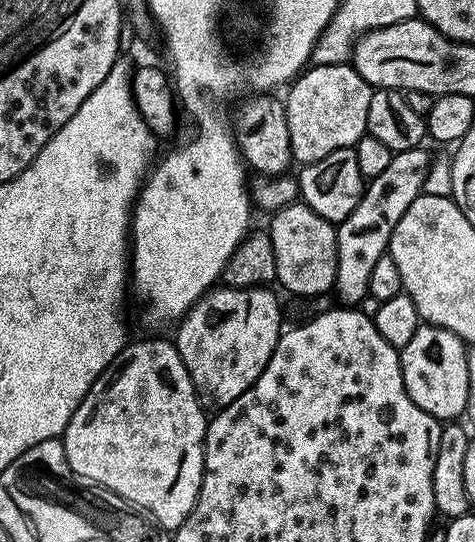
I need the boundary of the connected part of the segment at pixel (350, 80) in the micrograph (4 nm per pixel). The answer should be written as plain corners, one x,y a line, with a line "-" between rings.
349,63
310,66
293,80
288,91
289,96
284,96
283,102
290,133
290,153
298,164
323,161
323,157
327,157
327,153
335,153
335,149
354,148
366,135
367,111
370,108
374,88
370,87
367,81
363,81
361,74

